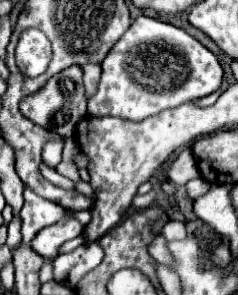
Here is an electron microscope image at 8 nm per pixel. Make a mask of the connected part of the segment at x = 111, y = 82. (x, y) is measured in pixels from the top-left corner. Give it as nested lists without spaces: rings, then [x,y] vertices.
[[[138,16],[106,54],[96,96],[88,102],[88,116],[120,116],[144,120],[184,102],[216,92],[222,84],[222,66],[216,56],[184,30],[158,18]]]

